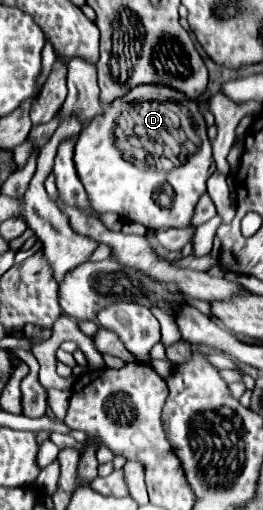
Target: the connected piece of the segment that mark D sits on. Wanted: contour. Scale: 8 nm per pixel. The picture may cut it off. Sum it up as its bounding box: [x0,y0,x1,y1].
[73,84,215,230]

